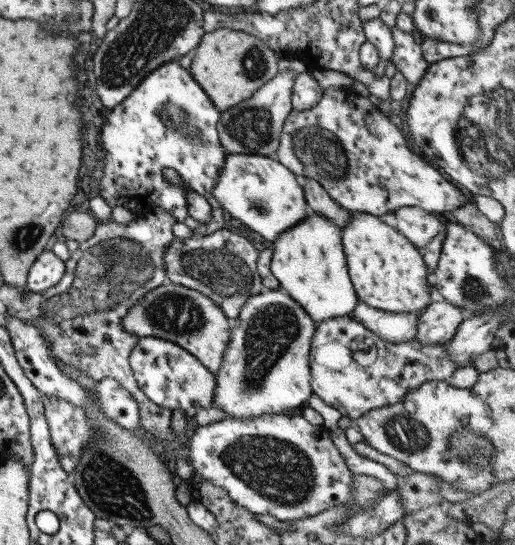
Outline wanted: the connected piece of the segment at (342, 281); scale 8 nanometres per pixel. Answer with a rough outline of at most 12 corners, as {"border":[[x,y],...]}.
{"border":[[311,212],[270,271],[316,325],[350,316],[340,229]]}

